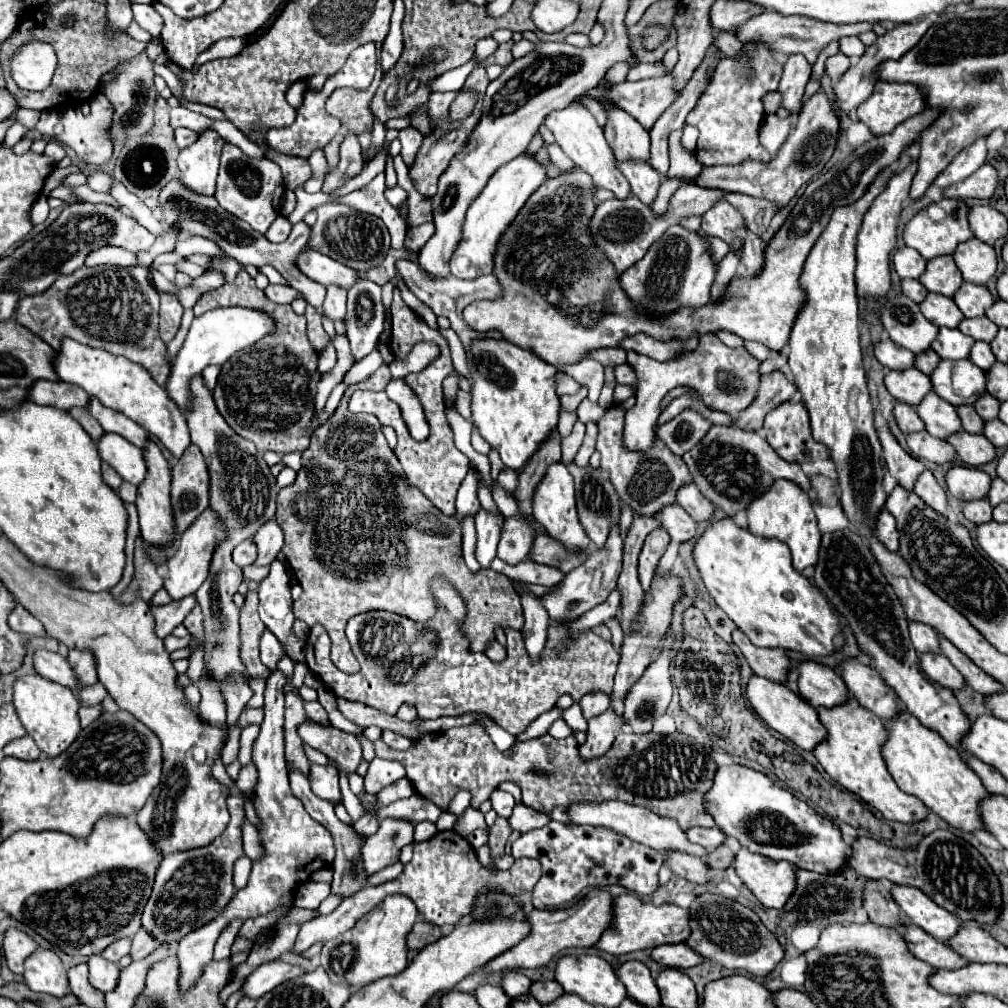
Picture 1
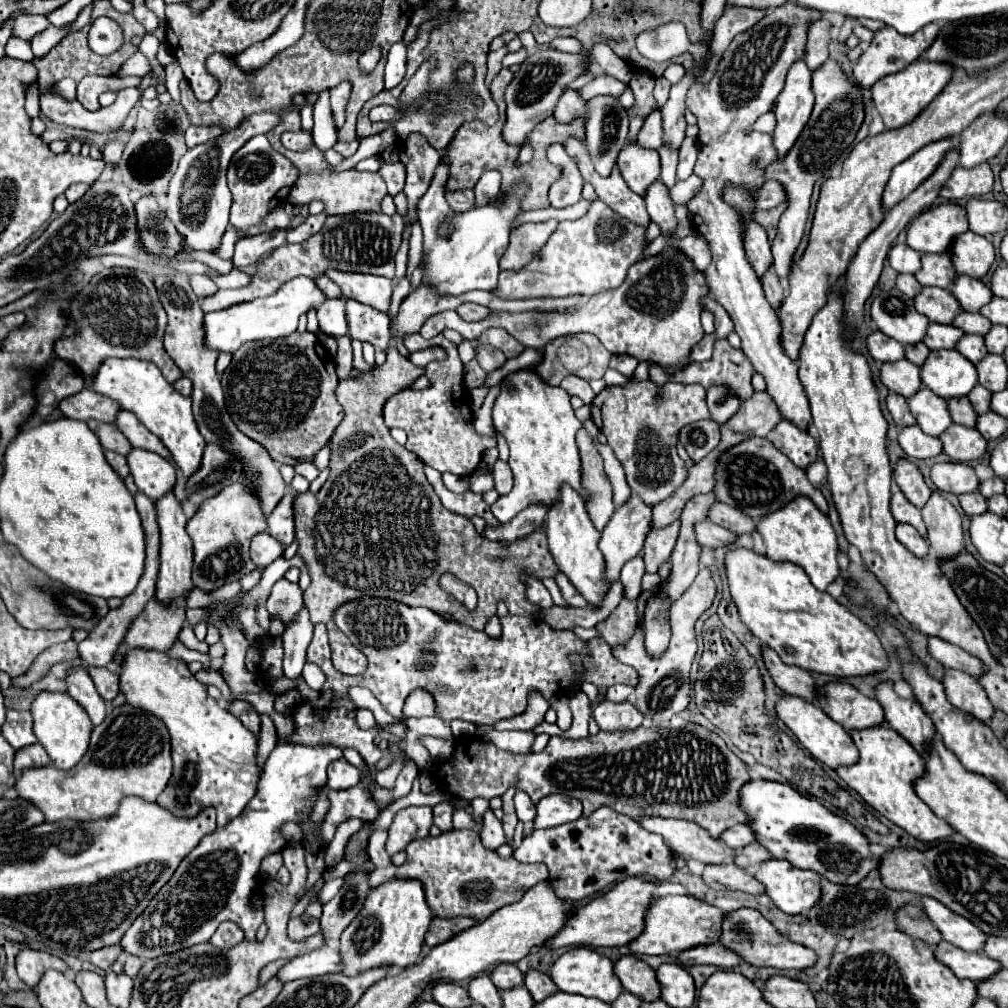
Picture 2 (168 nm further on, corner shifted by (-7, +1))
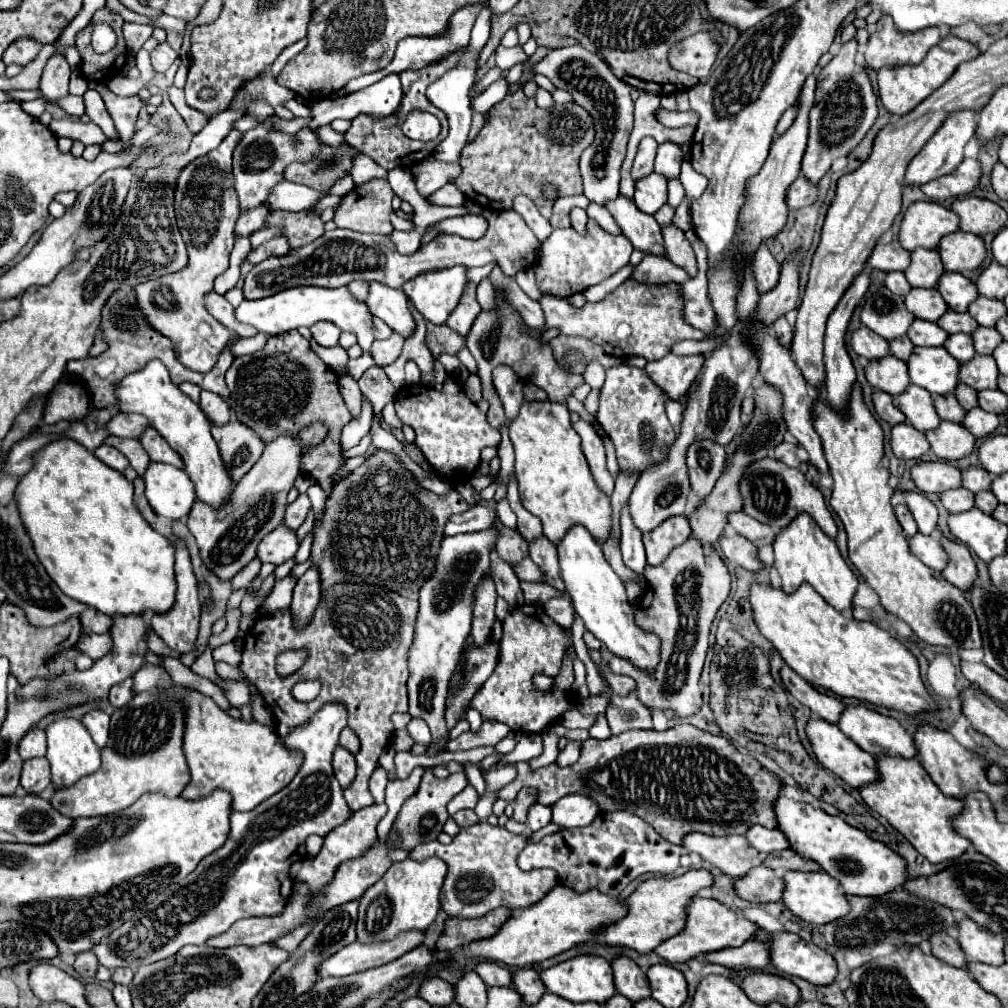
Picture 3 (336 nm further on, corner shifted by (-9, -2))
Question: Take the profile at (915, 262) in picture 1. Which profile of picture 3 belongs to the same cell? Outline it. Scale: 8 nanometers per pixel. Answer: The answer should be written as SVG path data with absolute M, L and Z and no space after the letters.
M893 239L889 243L879 243L873 249L867 265L871 265L873 269L881 269L881 271L887 271L889 273L889 271L905 271L907 265L909 265L909 261L911 261L911 253L905 251Z

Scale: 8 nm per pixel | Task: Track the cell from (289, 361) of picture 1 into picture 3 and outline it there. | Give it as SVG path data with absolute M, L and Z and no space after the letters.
M297 331L269 337L261 351L235 357L225 373L225 383L231 391L229 405L235 417L257 431L265 443L273 441L277 435L291 435L295 429L303 429L313 421L323 421L329 427L329 437L303 455L301 471L311 475L325 493L331 493L335 475L345 463L339 437L341 429L351 421L351 413L339 393L335 371L315 355L309 341Z

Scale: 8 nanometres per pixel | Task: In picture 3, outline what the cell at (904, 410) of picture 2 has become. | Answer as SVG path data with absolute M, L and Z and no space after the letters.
M875 391L875 393L871 395L871 399L873 399L873 407L875 407L877 415L879 415L883 421L887 421L887 423L891 423L891 425L897 425L897 423L903 423L903 421L905 421L905 415L903 415L899 409L893 407L893 397L891 397L889 393Z

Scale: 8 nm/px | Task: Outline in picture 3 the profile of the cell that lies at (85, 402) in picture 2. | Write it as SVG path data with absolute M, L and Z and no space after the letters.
M119 413L105 425L105 429L111 435L123 437L123 439L139 439L143 435L143 429L147 427L151 427L151 423L137 413Z

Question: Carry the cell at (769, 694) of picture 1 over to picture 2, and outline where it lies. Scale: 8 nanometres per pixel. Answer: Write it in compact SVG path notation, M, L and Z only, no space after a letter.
M783 694L779 698L779 702L775 704L775 712L779 716L779 720L797 736L797 740L801 742L801 746L805 746L813 758L821 760L823 764L827 764L829 768L837 768L843 764L855 764L859 758L859 752L849 736L849 732L843 726L837 726L837 722L833 722L821 708L817 708L815 704L797 698L797 696L789 696Z

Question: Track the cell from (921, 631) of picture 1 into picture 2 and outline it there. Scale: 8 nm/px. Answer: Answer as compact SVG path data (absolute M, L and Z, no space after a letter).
M927 638L927 648L929 648L929 654L937 660L937 662L941 662L943 666L947 666L947 668L957 668L957 670L965 670L967 674L973 674L975 678L983 672L983 664L975 658L975 656L971 656L971 654L967 654L965 650L961 650L961 648L957 648L955 644L951 644L951 642L945 642L945 640L941 640L941 638Z

